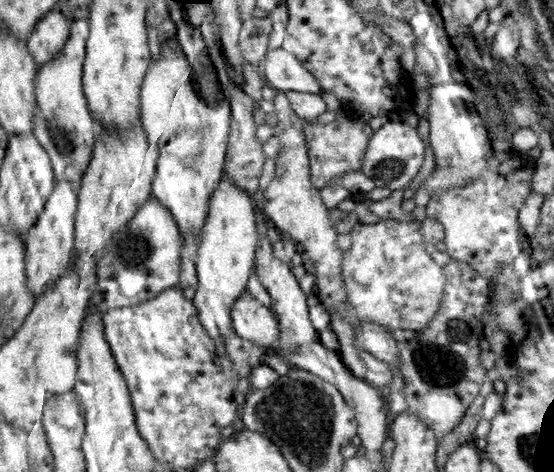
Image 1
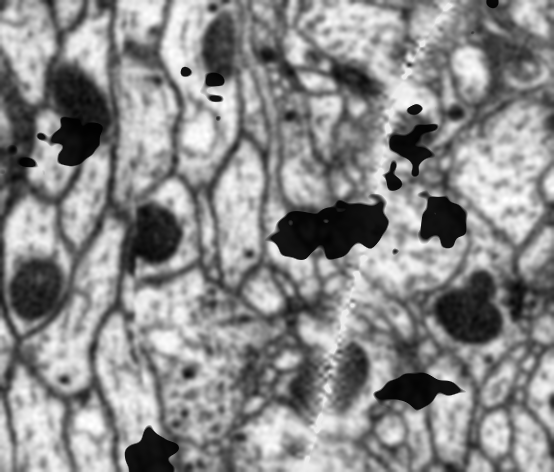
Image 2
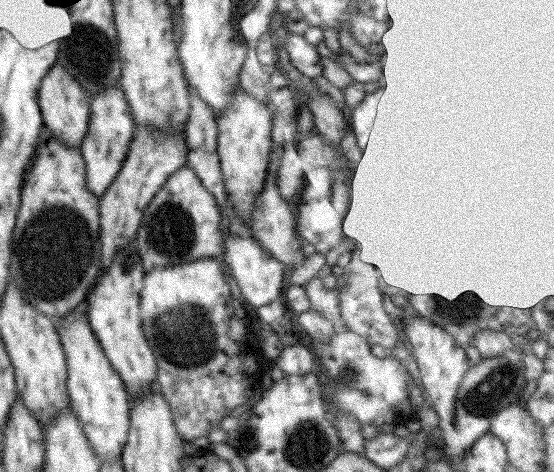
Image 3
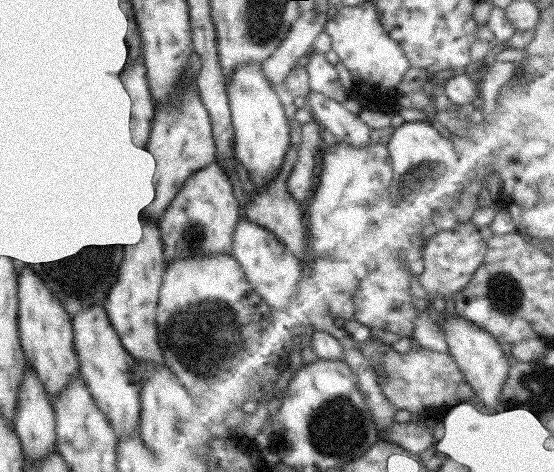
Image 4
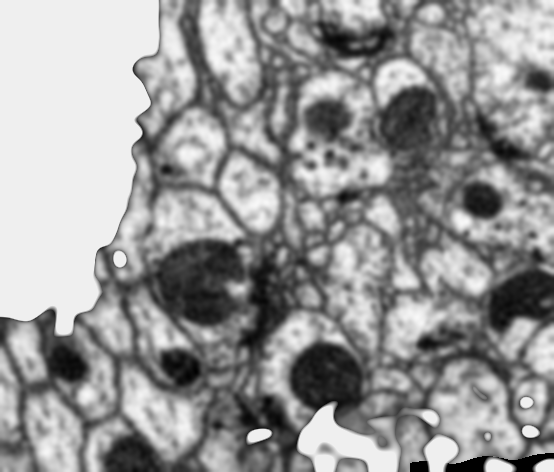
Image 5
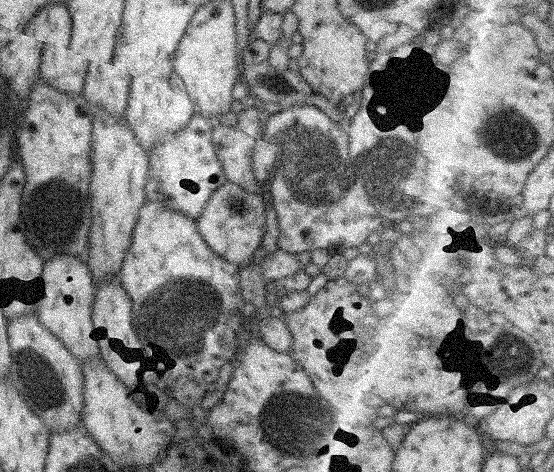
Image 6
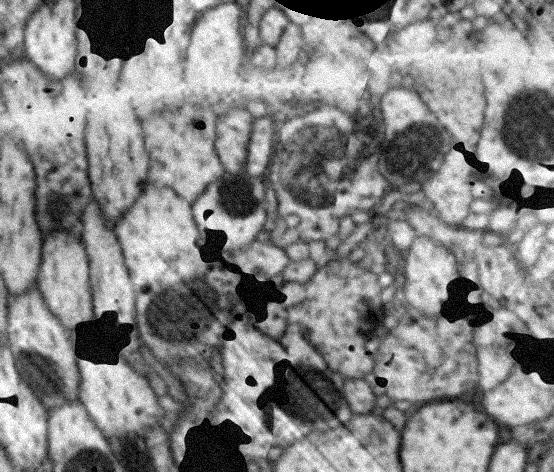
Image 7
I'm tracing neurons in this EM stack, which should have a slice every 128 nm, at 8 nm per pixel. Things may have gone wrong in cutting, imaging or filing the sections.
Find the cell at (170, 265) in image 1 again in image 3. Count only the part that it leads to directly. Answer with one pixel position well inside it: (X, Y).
(182, 223)

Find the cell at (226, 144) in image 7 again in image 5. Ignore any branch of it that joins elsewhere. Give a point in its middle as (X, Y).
(247, 128)

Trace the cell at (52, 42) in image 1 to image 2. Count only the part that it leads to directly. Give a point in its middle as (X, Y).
(67, 6)

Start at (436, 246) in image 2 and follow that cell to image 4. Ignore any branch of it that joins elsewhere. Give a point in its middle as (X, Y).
(453, 256)

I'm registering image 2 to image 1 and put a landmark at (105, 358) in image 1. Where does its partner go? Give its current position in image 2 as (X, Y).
(129, 373)

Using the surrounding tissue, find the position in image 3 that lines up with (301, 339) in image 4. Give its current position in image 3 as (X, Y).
(270, 347)

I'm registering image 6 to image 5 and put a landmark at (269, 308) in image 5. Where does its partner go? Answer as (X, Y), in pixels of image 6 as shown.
(245, 355)

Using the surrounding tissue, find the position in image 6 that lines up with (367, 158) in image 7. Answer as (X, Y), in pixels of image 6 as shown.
(358, 186)

